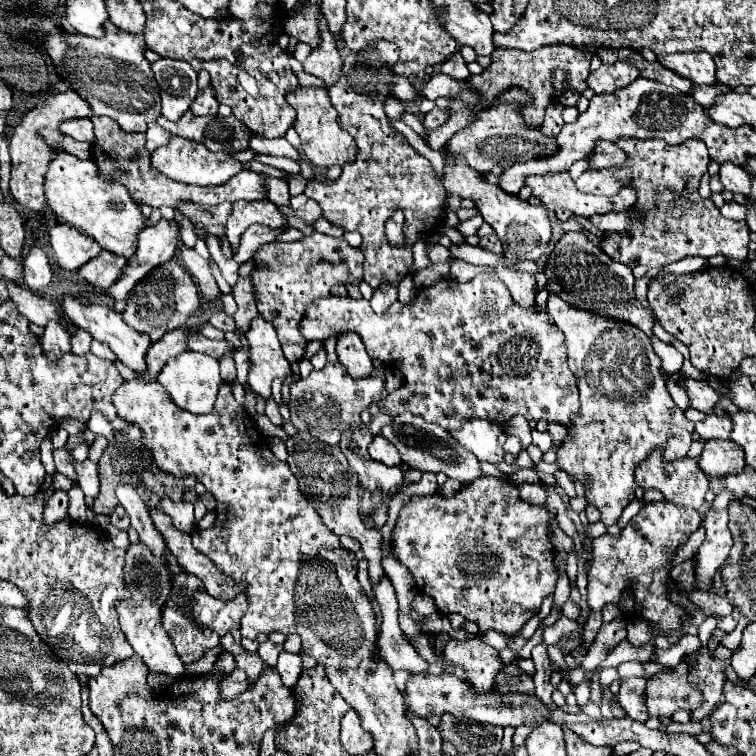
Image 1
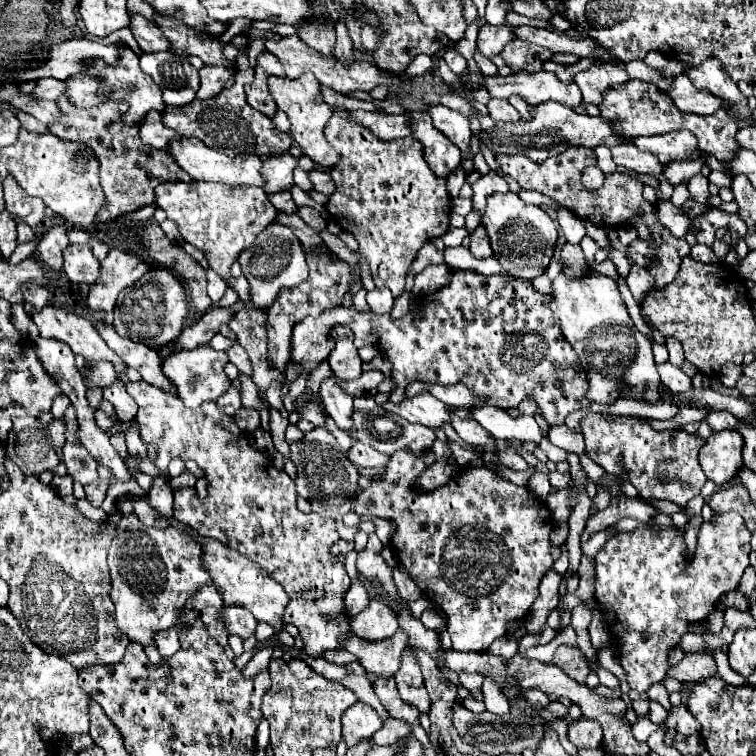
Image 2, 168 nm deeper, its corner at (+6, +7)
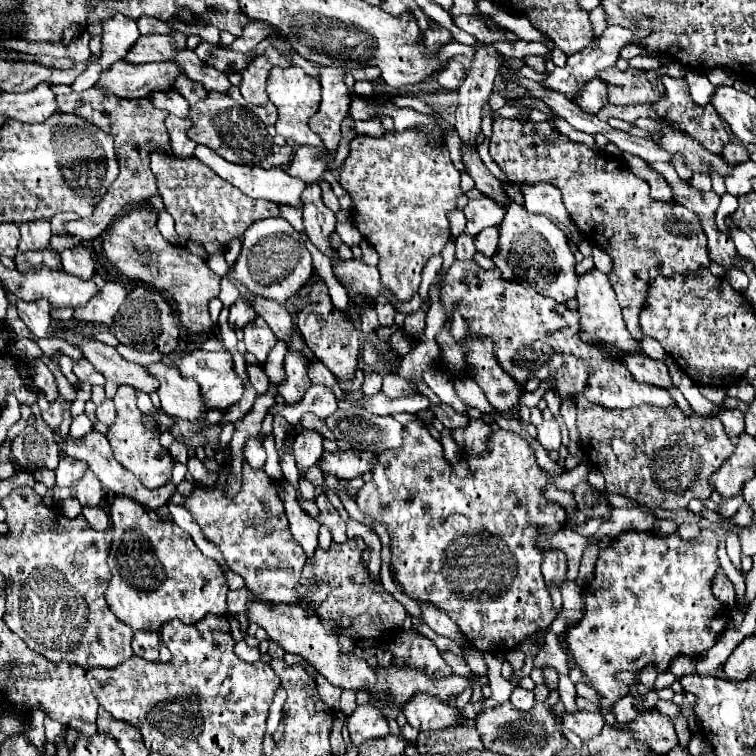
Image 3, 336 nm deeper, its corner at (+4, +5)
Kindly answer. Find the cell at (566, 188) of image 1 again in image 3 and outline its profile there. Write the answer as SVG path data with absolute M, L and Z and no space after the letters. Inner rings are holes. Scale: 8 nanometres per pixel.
M496 116L490 138L490 156L512 184L536 186L550 182L552 186L558 186L564 206L582 236L610 254L614 264L610 282L622 306L628 332L636 340L642 340L644 336L638 316L646 304L648 280L708 266L706 234L694 212L680 204L672 206L670 202L652 200L648 196L648 182L636 178L618 158L608 156L606 152L592 152L586 144L570 142L548 122L532 124Z

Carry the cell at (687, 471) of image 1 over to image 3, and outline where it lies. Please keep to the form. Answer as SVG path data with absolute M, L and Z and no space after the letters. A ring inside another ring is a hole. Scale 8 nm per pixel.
M578 398L578 432L580 446L584 456L602 472L606 480L606 492L610 494L626 494L636 502L648 508L666 508L678 510L686 508L692 498L708 498L714 490L710 484L710 472L734 452L732 440L726 436L722 422L718 418L700 418L700 416L684 416L678 406L656 408L656 406L636 406L628 410L608 410L596 404L590 404L584 398Z

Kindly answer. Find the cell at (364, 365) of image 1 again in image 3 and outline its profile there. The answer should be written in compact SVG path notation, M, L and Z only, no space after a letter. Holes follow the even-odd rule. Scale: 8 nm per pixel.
M334 308L326 318L320 318L314 312L304 314L304 310L302 310L302 312L296 314L296 324L298 324L308 348L312 348L316 358L326 368L330 368L330 372L338 380L342 380L342 382L354 380L354 372L356 372L356 366L358 366L358 346L360 346L360 342L358 342L356 328L354 328L354 324L350 322L350 318L346 314L342 314Z

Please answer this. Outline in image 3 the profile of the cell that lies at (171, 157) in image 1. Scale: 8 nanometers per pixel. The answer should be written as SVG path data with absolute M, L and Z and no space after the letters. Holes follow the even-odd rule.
M198 146L194 152L196 160L204 160L204 164L208 164L218 176L222 176L226 182L234 184L236 188L240 188L246 196L250 198L262 198L262 200L272 200L278 204L290 204L290 206L302 206L300 202L300 194L306 188L302 180L296 180L292 176L288 176L284 172L284 168L262 168L262 166L246 166L246 164L232 164L228 160L224 160L222 156L216 156L216 152L212 152L210 148Z

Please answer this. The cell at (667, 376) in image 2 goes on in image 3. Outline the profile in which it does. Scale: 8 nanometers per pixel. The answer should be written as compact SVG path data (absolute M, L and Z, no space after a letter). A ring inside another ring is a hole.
M636 352L636 354L624 354L622 364L630 370L630 374L638 382L646 382L646 384L662 386L662 388L674 386L672 378L670 378L670 370L664 360L652 360L648 356L644 356L642 352Z

